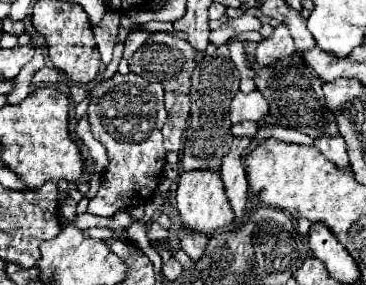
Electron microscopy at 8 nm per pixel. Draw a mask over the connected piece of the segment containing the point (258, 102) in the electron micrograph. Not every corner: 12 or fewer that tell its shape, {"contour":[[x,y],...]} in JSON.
{"contour":[[259,91],[237,93],[229,119],[263,121],[269,105]]}

